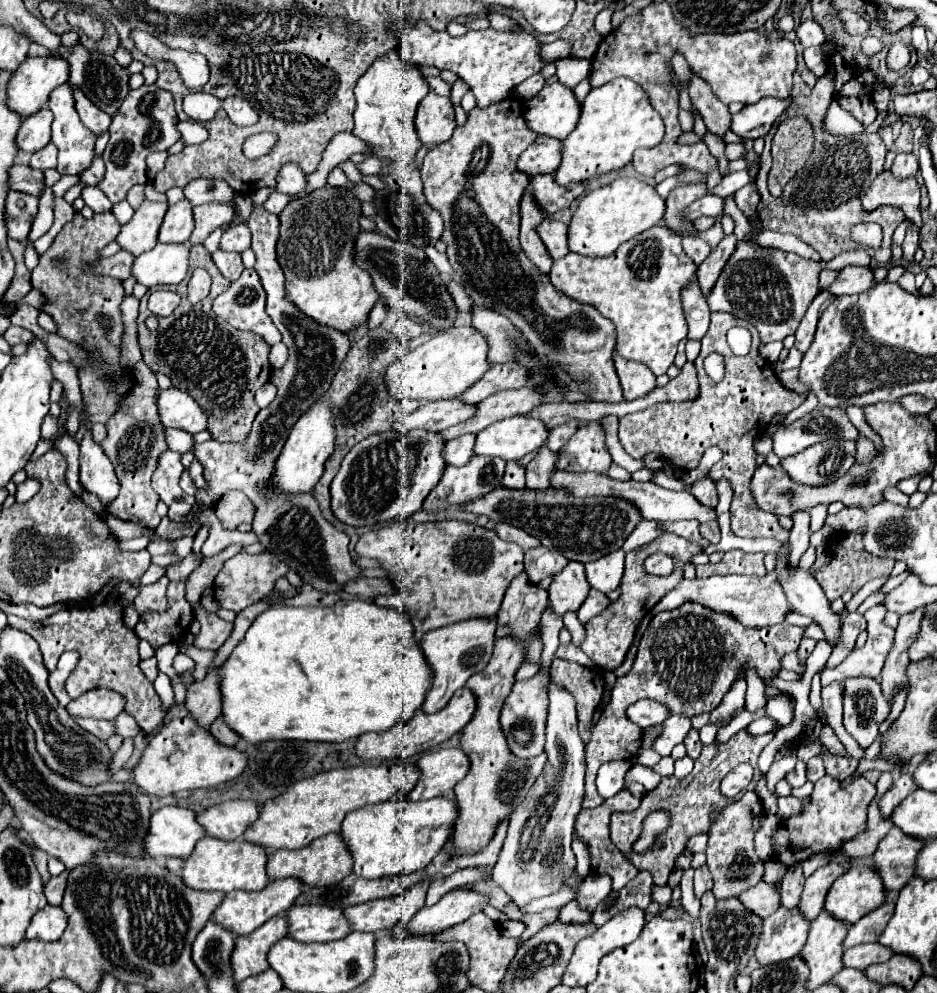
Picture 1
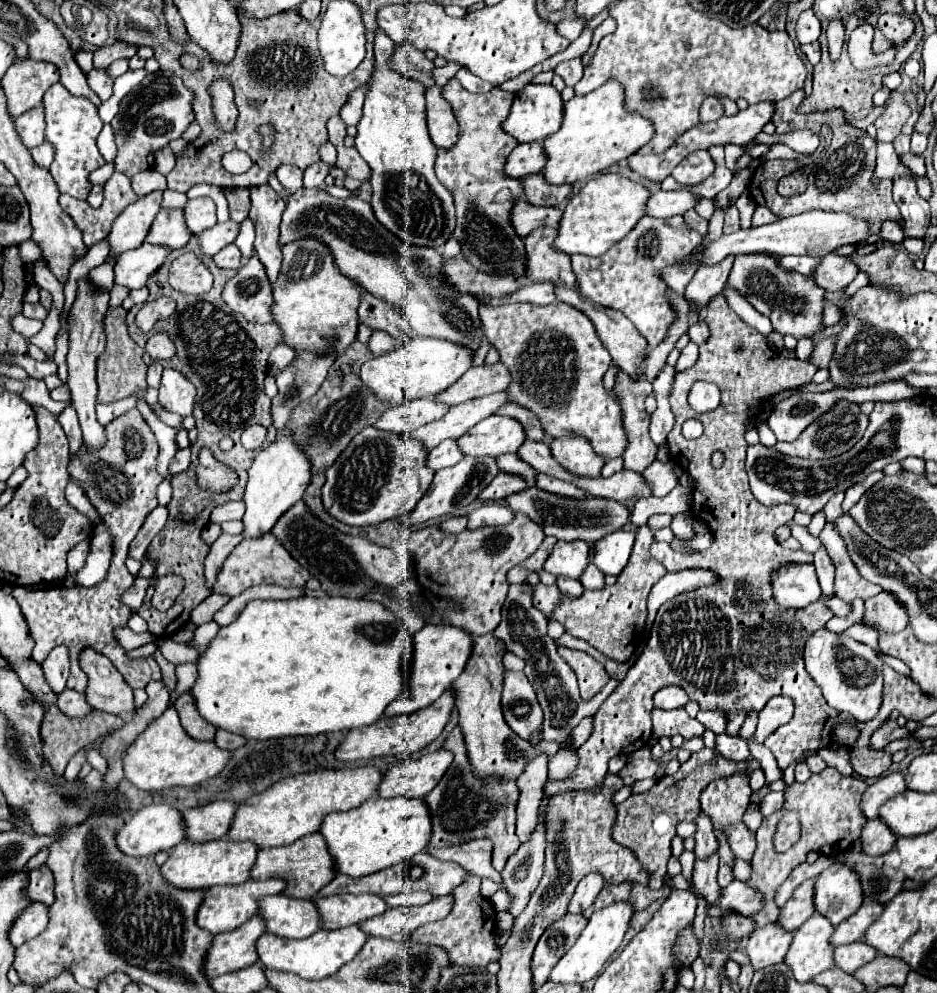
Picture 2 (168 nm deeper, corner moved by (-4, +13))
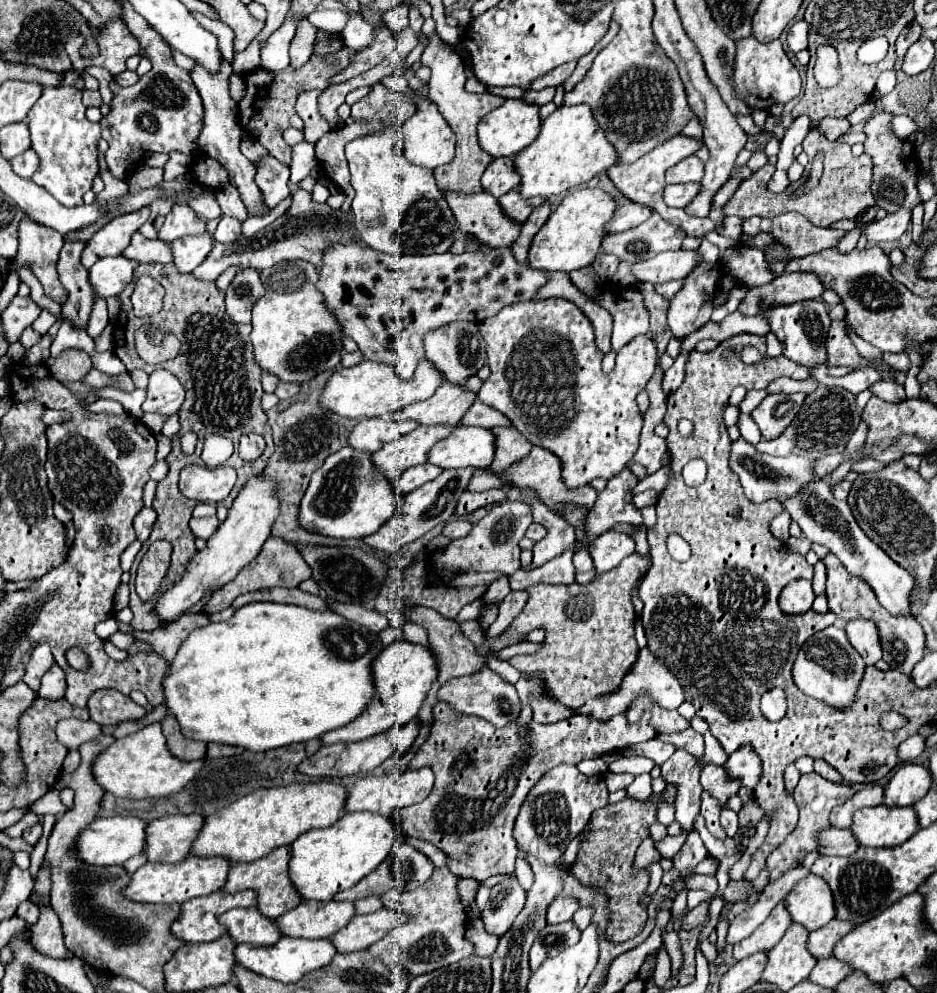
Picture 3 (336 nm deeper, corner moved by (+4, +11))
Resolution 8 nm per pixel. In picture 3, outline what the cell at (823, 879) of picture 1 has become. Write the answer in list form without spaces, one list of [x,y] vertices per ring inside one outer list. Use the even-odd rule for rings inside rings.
[[[780,903],[772,909],[768,919],[750,937],[746,937],[744,941],[734,945],[734,959],[740,961],[748,955],[772,949],[776,945],[776,941],[780,941],[780,937],[788,929],[788,925],[792,925],[792,919],[788,917],[788,911],[784,909],[784,903]]]

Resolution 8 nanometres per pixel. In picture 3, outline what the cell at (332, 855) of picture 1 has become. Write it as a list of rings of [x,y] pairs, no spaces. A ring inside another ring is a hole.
[[[280,847],[274,849],[270,855],[266,855],[264,859],[256,859],[248,865],[232,865],[228,871],[228,879],[220,891],[238,893],[244,889],[252,889],[258,895],[256,909],[264,917],[276,919],[300,903],[300,897],[296,897],[296,889],[292,889],[292,883],[288,881],[288,857],[290,857],[290,847]]]

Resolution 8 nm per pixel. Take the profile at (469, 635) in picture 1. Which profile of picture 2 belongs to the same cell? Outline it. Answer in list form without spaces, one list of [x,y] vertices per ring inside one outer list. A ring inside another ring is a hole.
[[[448,623],[422,627],[418,633],[414,633],[414,659],[412,659],[412,669],[408,673],[410,675],[408,695],[406,695],[406,699],[404,699],[404,695],[400,695],[396,701],[392,701],[386,707],[384,715],[396,715],[396,713],[410,715],[418,709],[432,705],[454,683],[454,679],[464,671],[464,667],[472,655],[472,649],[474,649],[472,633],[462,627],[448,625]]]

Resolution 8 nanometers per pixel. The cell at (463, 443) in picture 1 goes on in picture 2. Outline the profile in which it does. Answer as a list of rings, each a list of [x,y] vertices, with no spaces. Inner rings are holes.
[[[446,439],[444,443],[440,443],[436,449],[432,449],[428,453],[428,467],[434,467],[434,471],[438,471],[442,467],[456,465],[462,457],[464,457],[464,453],[460,451],[458,441]]]

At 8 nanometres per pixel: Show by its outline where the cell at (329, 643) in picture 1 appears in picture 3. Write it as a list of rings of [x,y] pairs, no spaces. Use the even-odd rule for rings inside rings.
[[[250,603],[250,605],[240,607],[228,621],[210,623],[202,629],[194,629],[188,635],[188,639],[180,645],[180,651],[170,665],[168,675],[162,681],[164,705],[168,707],[168,713],[176,717],[182,735],[188,739],[204,741],[204,743],[238,745],[250,751],[268,751],[276,747],[286,747],[292,743],[320,737],[326,731],[338,729],[346,725],[348,721],[354,721],[354,717],[364,711],[364,705],[372,701],[372,675],[368,673],[368,665],[372,665],[372,657],[376,657],[380,649],[382,649],[382,643],[378,641],[376,633],[370,633],[366,627],[360,627],[354,621],[346,621],[338,613],[320,613],[320,611],[310,611],[304,607],[282,605],[282,603]]]

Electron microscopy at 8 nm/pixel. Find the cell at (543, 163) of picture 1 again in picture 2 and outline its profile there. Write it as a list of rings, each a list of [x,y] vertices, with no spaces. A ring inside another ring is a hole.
[[[532,141],[532,143],[520,143],[506,161],[506,175],[512,177],[526,177],[530,173],[538,173],[546,167],[546,155],[544,155],[544,147],[540,141]]]

